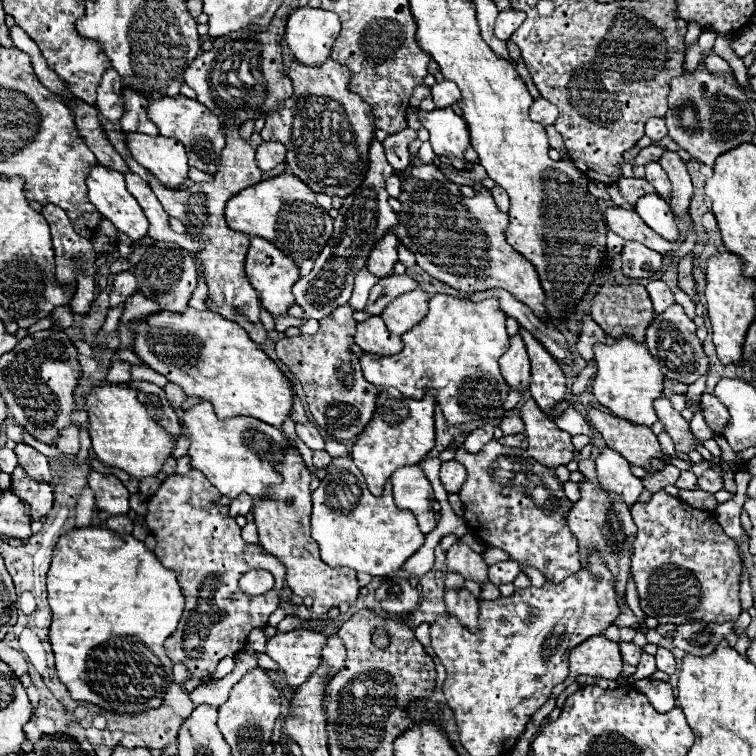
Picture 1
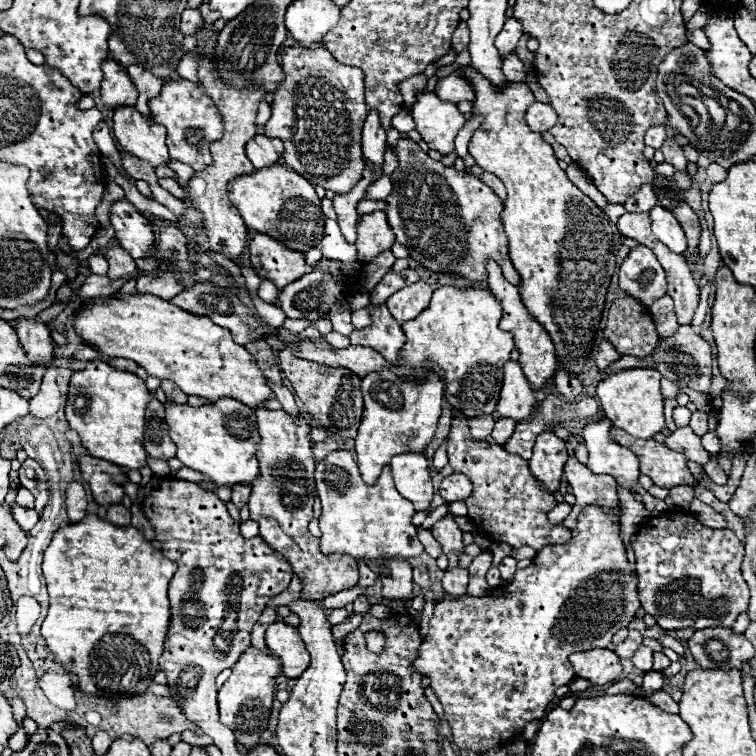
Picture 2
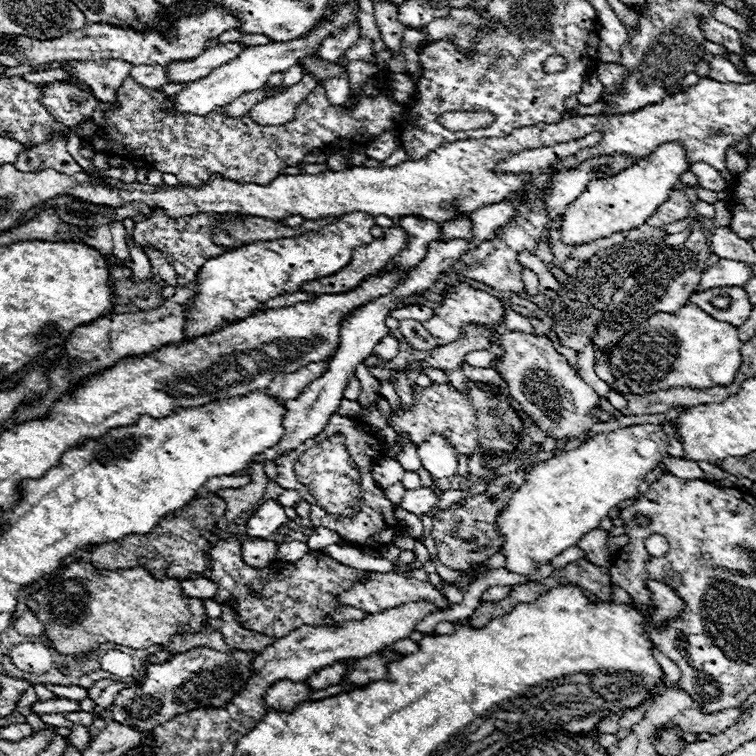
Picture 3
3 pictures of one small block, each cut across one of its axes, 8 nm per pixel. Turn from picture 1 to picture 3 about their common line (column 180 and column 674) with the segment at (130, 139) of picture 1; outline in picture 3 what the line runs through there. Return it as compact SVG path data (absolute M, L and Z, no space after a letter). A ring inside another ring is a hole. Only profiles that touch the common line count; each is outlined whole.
M672 142L654 150L650 158L636 162L626 170L620 170L620 174L588 182L584 192L562 212L560 240L568 246L580 246L590 244L598 238L608 238L616 232L638 228L668 198L670 190L674 190L674 184L678 184L680 174L686 170L690 170L690 166L686 166L684 150Z

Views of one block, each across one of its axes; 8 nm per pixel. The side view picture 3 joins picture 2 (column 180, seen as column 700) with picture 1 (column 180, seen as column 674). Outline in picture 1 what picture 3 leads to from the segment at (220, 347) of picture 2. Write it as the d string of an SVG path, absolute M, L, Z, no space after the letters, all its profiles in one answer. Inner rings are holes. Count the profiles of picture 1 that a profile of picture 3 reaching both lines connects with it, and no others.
M160 310L130 322L134 342L130 350L154 372L182 386L186 396L198 396L214 406L220 420L252 416L280 428L290 416L292 384L278 366L250 340L246 330L210 310Z

